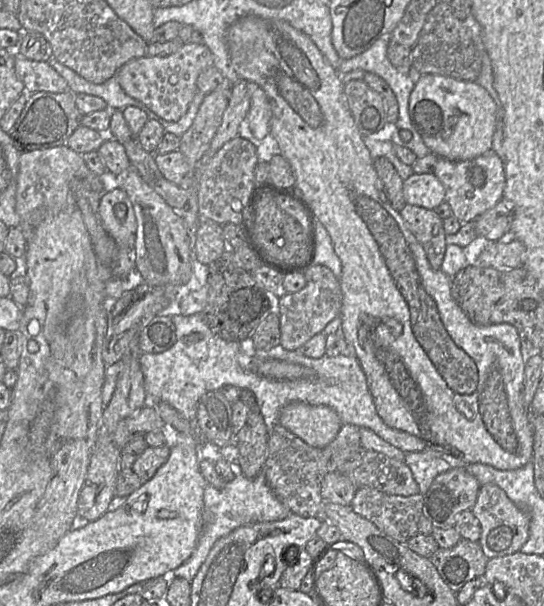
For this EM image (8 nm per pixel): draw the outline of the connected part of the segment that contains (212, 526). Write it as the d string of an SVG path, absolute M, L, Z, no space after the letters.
M237 472L236 478L225 484L222 489L207 485L204 489L205 522L190 556L181 566L173 570L171 577L183 578L191 582L198 573L214 544L234 529L247 524L279 521L292 512L274 495L267 484L264 472L249 479Z

